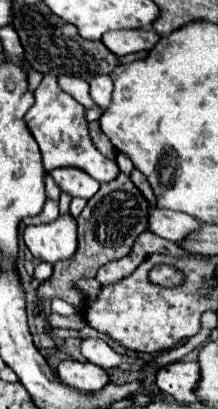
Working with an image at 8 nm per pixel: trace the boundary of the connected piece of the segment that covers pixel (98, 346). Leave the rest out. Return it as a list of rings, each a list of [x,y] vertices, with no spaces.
[[[84,338],[80,344],[80,354],[100,368],[114,368],[124,362],[120,354],[116,354],[104,340],[98,338]]]

